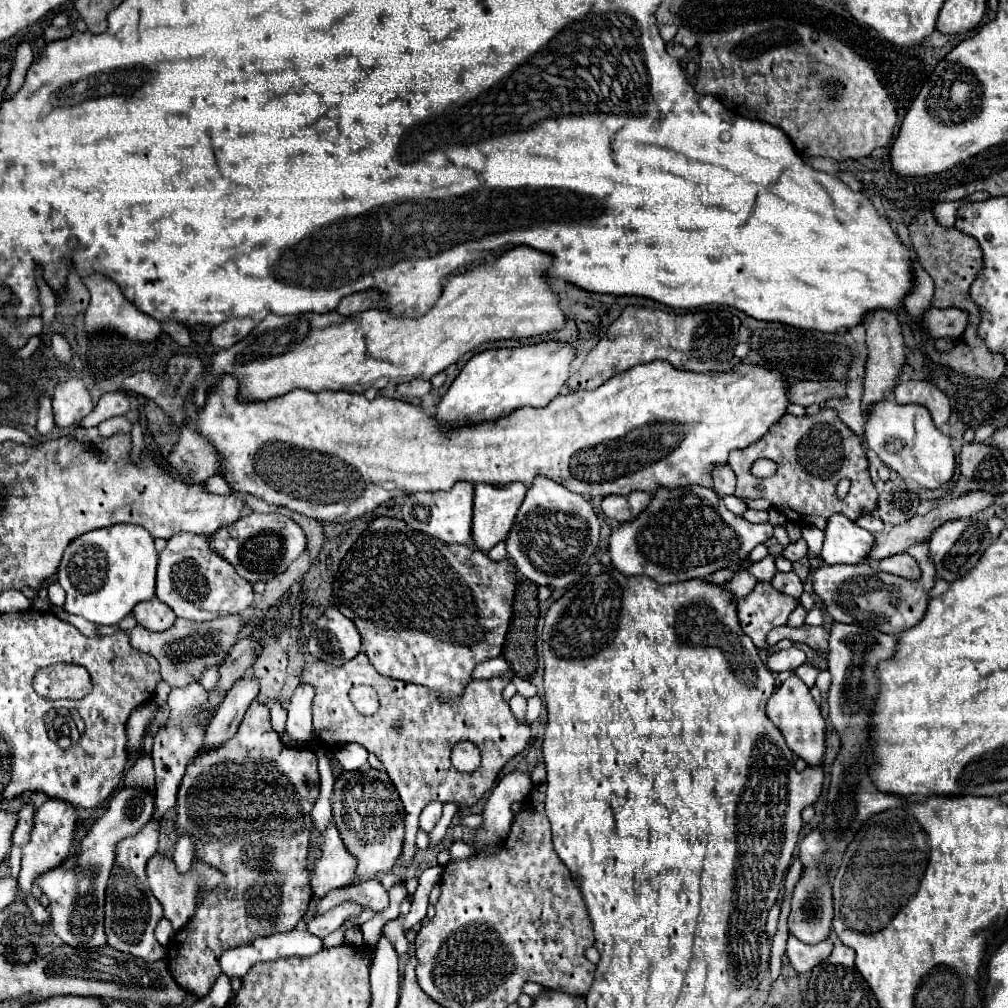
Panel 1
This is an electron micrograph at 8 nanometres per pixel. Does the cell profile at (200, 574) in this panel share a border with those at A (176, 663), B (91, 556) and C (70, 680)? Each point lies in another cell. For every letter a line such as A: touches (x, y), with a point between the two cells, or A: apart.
A: touches (212, 618)
B: touches (156, 574)
C: apart

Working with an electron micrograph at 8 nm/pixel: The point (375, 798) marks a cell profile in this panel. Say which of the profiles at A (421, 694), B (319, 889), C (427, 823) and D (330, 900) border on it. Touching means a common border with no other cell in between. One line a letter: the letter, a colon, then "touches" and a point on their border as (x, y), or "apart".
A: touches (401, 808)
B: touches (347, 850)
C: apart
D: touches (368, 877)

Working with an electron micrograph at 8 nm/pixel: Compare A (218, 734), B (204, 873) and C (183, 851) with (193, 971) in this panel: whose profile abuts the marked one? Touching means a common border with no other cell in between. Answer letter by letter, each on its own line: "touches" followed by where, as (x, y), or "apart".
A: touches (237, 729)
B: touches (204, 885)
C: touches (192, 841)

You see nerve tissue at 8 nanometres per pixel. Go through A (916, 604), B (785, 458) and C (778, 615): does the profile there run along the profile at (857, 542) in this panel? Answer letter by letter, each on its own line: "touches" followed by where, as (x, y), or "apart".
A: touches (843, 563)
B: touches (839, 512)
C: apart

